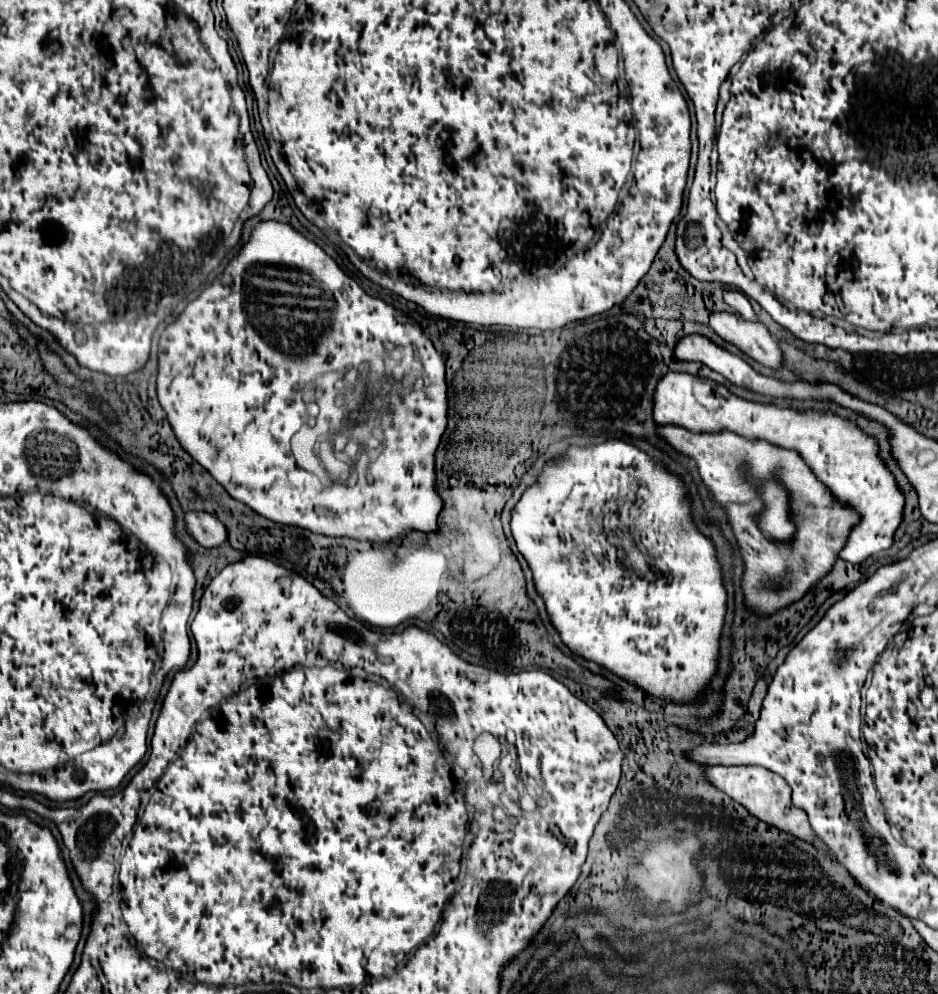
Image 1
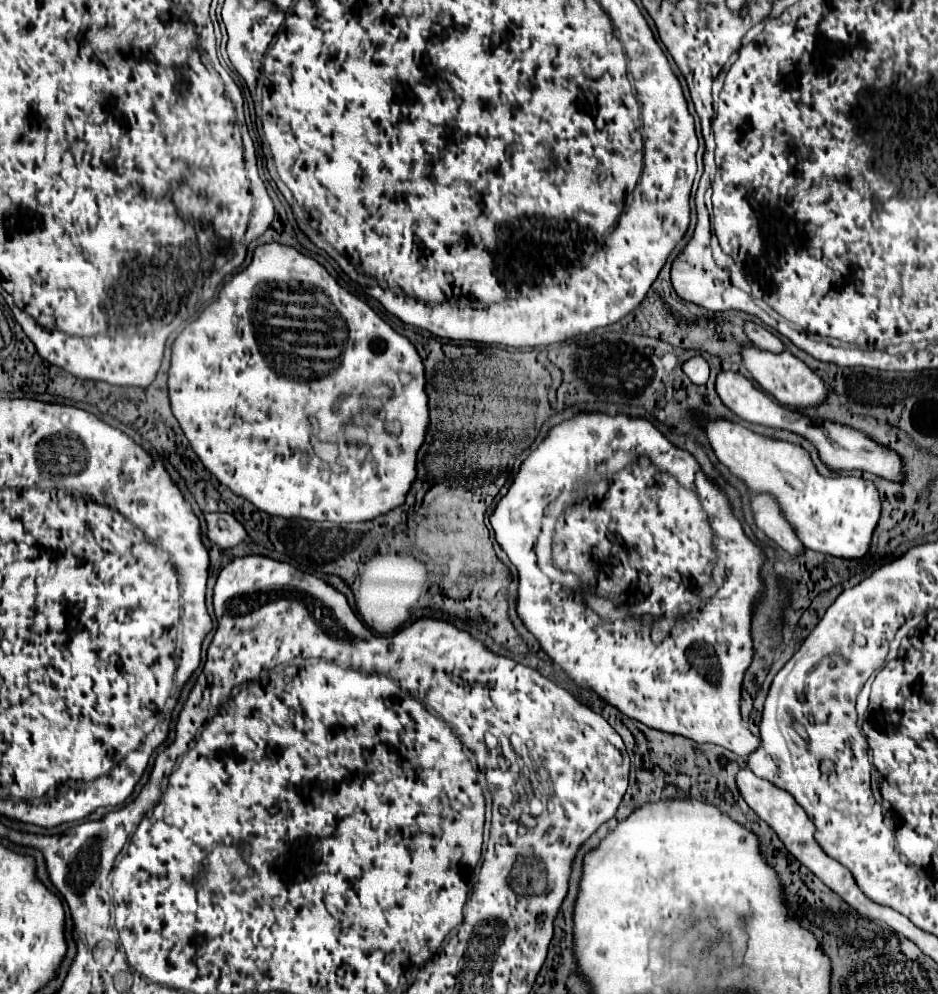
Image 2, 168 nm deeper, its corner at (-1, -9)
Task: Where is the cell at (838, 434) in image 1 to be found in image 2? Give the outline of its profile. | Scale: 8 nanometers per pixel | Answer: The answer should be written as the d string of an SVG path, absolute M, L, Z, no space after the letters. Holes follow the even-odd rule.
M699 410L689 412L705 432L715 458L755 492L773 494L791 520L805 548L843 560L861 560L869 554L871 536L881 518L881 494L871 480L857 476L825 478L811 462L811 454L791 442L761 436L737 422L711 420Z

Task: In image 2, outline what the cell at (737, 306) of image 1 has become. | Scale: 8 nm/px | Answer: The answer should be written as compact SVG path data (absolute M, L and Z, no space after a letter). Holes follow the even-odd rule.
M753 322L745 324L745 334L747 334L747 338L749 338L755 346L759 346L759 348L763 348L763 350L771 350L771 352L781 352L781 350L785 350L783 342L781 342L775 334L771 334L767 328L763 328L763 326L759 326L759 324L753 324Z

